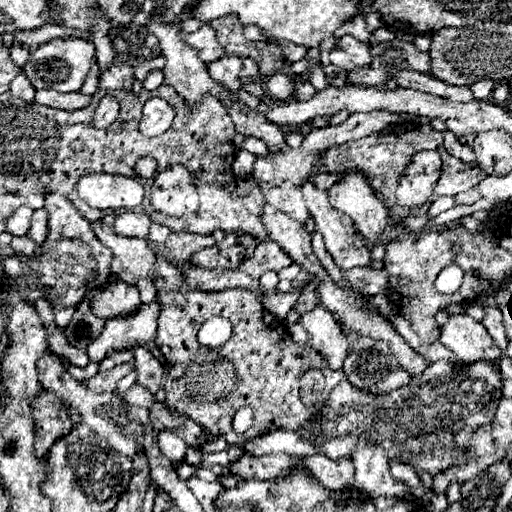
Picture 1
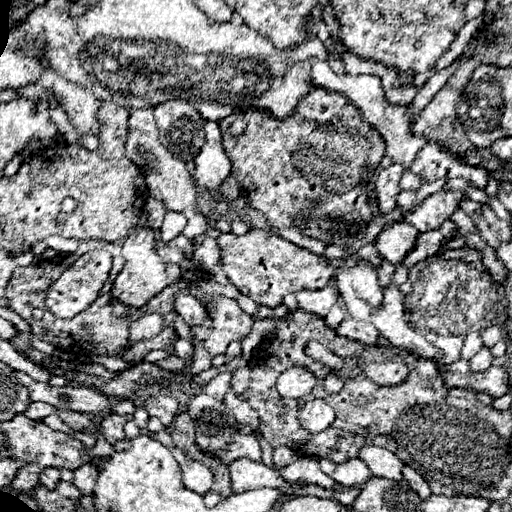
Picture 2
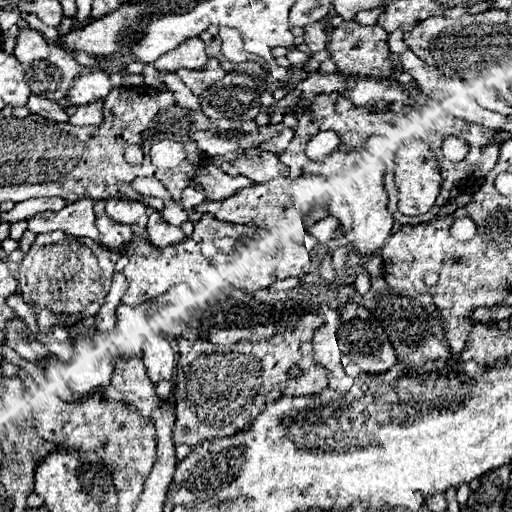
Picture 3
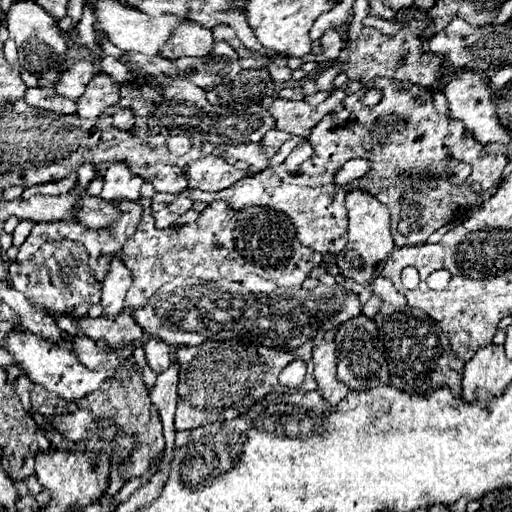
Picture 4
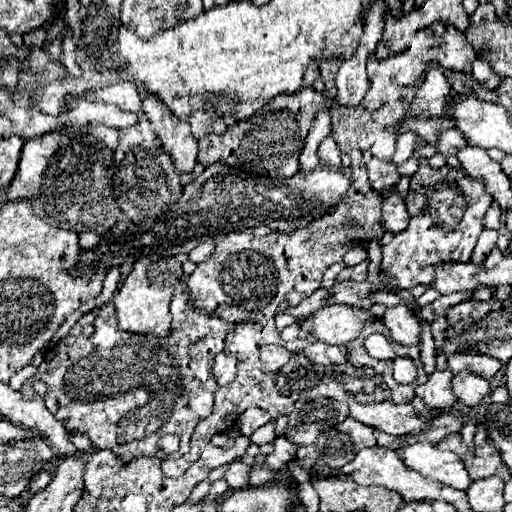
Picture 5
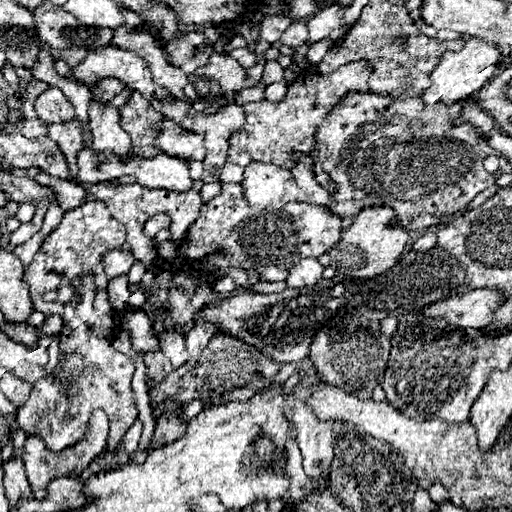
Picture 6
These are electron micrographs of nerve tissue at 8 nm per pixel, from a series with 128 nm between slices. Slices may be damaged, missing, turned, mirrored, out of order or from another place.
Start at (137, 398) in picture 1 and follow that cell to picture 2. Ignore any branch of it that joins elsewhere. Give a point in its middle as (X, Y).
(433, 162)

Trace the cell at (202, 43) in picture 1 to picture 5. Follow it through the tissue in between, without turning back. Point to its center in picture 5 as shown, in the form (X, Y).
(377, 465)

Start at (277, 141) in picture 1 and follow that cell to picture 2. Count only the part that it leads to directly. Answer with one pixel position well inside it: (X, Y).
(242, 411)

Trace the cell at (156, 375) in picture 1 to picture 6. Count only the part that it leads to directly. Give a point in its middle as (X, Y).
(172, 344)

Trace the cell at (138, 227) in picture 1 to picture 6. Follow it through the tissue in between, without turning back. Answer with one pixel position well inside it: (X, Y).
(104, 122)

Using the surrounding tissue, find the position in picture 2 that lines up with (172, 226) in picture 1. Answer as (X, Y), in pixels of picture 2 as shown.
(325, 313)

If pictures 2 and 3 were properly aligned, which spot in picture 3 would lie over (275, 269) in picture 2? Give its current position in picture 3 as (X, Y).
(221, 261)

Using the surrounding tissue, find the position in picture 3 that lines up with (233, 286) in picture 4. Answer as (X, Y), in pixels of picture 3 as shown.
(235, 290)

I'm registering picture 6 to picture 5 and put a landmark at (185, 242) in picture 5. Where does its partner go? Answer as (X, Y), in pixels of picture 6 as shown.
(324, 284)

